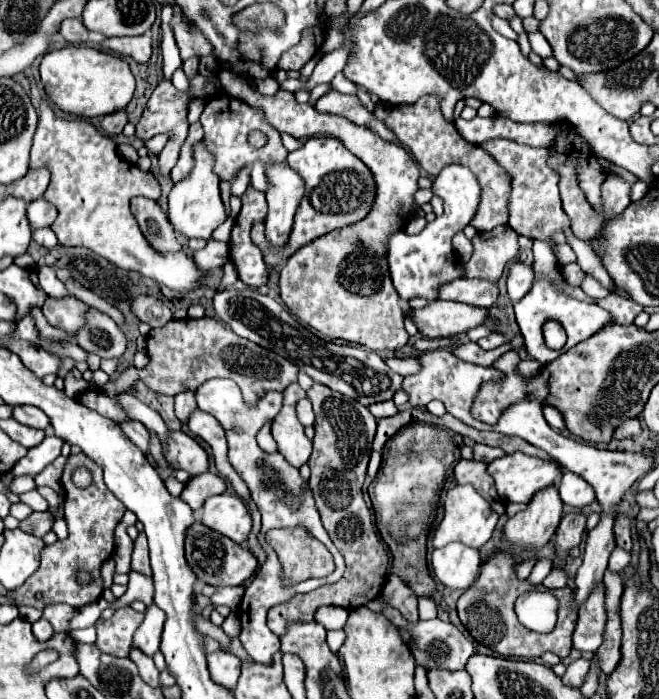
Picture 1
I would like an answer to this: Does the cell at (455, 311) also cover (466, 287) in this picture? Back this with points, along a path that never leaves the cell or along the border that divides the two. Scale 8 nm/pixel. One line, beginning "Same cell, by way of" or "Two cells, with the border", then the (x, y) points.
Two cells, with the border (439, 299), (444, 301), (462, 302), (465, 304), (472, 304), (473, 306), (480, 306), (483, 308), (490, 309)

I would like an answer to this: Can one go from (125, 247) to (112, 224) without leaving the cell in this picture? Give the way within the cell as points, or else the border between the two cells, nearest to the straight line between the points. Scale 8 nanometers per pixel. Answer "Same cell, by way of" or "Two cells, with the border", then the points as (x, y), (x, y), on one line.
Same cell, by way of (116, 236)

